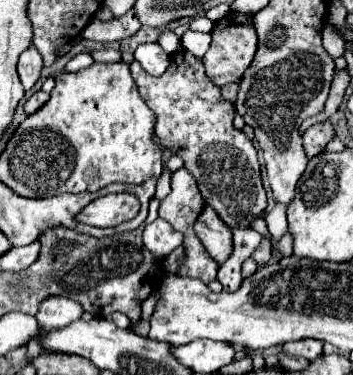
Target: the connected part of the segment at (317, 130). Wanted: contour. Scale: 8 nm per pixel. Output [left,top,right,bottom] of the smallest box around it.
[304,120,334,158]

